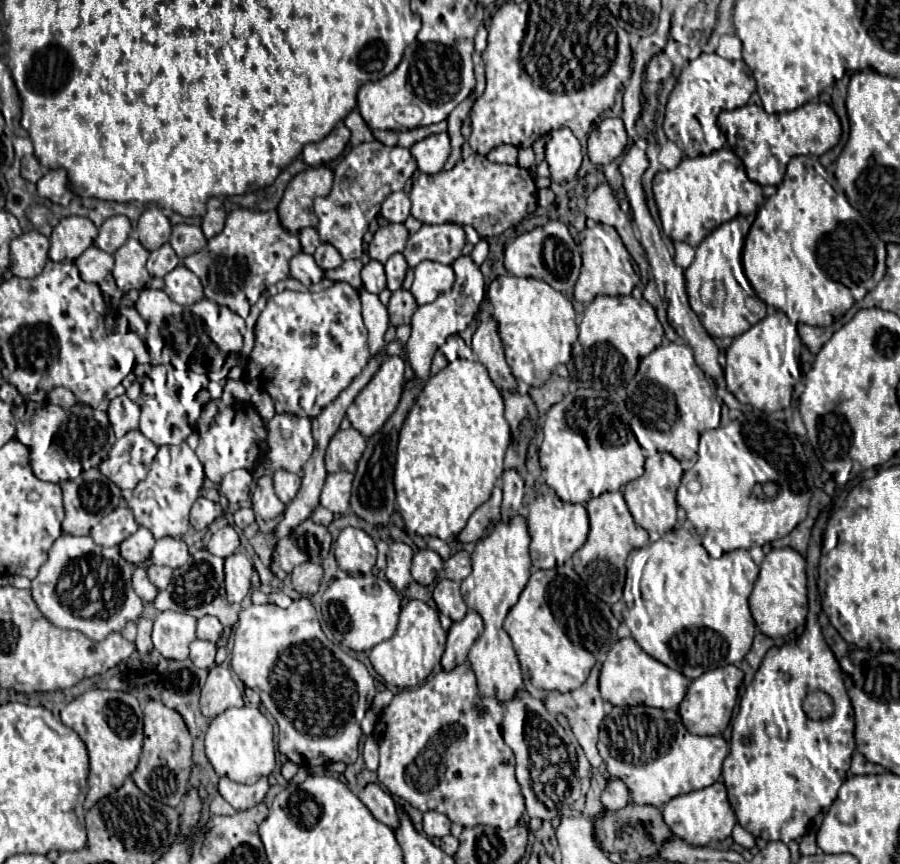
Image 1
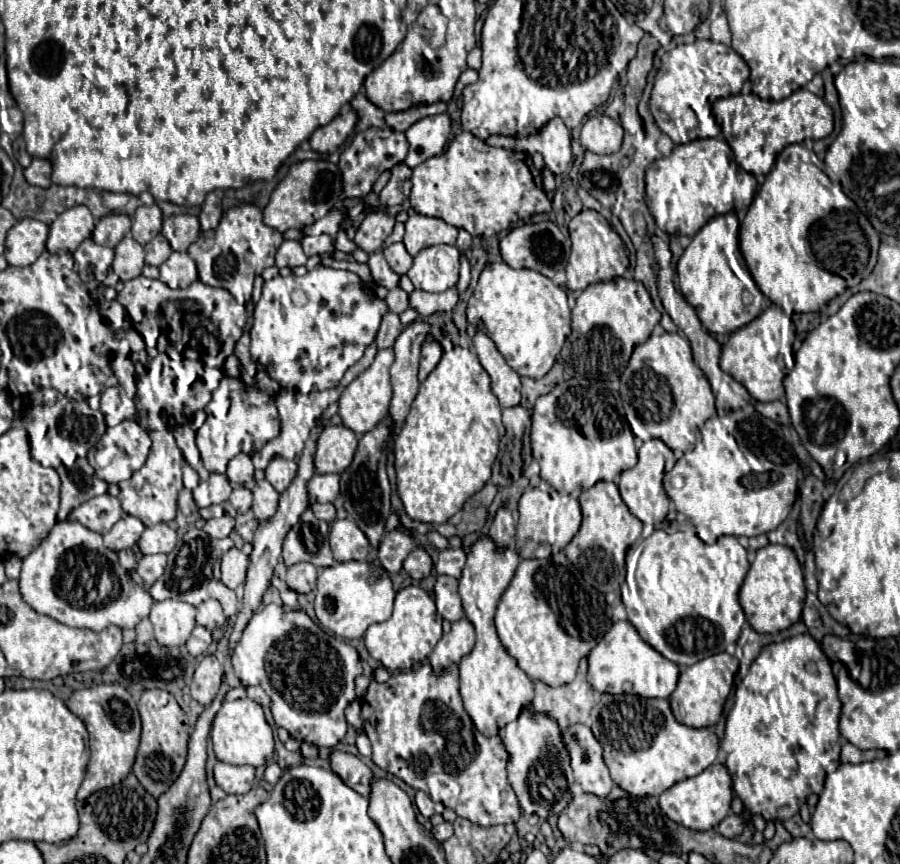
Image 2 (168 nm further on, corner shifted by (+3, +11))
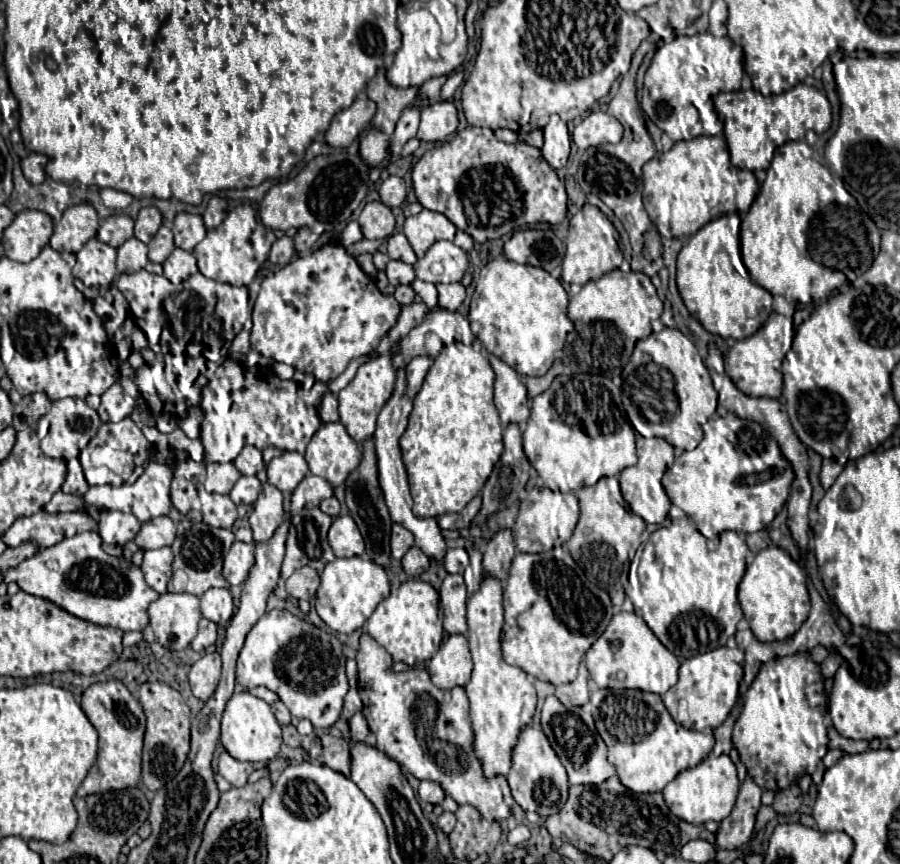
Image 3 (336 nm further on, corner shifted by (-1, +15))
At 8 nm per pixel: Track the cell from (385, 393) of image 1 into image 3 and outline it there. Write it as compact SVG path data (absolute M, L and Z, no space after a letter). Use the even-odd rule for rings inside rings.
M380 355L364 365L358 367L354 379L338 393L338 413L340 413L340 423L346 427L348 435L356 441L362 443L374 435L376 429L376 417L382 409L382 405L390 399L396 383L396 371L392 367L392 357L390 355Z

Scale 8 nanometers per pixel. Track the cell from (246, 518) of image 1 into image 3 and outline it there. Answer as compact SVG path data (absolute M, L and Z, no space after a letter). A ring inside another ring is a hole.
M242 475L236 481L234 489L230 491L230 499L236 505L252 505L258 499L260 489L262 489L262 485L260 485L258 477L246 477L246 475Z

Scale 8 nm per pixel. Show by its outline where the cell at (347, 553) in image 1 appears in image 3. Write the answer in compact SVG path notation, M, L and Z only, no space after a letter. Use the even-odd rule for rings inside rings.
M350 515L332 519L328 531L328 543L336 557L354 557L364 553L364 539Z

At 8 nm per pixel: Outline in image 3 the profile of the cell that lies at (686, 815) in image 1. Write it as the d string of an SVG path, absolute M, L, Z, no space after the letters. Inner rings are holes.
M712 755L712 757L706 757L700 765L678 773L676 779L670 781L662 793L668 809L676 817L694 825L702 825L706 821L722 821L724 817L728 817L738 797L738 785L740 781L732 759L728 755L720 755L720 757Z

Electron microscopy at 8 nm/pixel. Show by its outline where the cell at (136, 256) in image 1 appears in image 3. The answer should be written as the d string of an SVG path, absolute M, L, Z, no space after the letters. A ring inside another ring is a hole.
M136 237L128 239L124 245L118 247L118 271L120 273L140 271L146 267L146 263L148 263L148 247Z

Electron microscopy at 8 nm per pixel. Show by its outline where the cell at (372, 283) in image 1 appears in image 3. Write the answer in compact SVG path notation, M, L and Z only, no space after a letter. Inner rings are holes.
M390 261L388 267L386 267L386 275L388 275L388 281L390 281L392 285L412 283L412 281L416 279L414 267L412 267L412 265L406 265L404 261Z

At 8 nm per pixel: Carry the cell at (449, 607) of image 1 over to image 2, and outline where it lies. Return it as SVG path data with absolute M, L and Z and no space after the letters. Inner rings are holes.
M438 575L436 585L434 585L434 599L436 599L438 613L450 623L464 617L462 601L458 595L458 579L448 577L448 575Z

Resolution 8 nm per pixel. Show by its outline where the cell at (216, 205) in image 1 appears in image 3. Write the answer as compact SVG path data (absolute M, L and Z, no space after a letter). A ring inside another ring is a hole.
M212 197L208 207L206 207L206 211L204 211L204 215L202 215L206 229L214 229L216 225L220 225L224 221L224 217L226 217L226 209L228 209L226 199Z

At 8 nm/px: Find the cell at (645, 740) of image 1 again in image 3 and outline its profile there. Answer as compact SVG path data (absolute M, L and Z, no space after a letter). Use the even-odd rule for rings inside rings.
M598 689L590 697L592 717L596 721L596 729L608 747L608 761L616 767L616 775L620 783L634 793L656 793L662 791L680 771L696 767L700 761L708 757L714 747L712 731L692 731L674 723L668 709L664 707L660 695L644 693L638 689Z

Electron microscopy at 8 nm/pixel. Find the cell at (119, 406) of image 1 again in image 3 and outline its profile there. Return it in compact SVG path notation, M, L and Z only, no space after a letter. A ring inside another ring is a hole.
M114 383L104 395L102 403L98 407L98 415L102 421L122 421L132 413L134 399L130 395L124 395L120 383Z

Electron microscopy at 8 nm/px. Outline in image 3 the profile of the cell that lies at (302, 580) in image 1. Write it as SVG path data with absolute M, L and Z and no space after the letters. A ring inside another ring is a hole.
M302 567L290 579L286 579L286 591L294 599L310 599L310 597L314 597L318 585L320 585L320 577L312 567Z

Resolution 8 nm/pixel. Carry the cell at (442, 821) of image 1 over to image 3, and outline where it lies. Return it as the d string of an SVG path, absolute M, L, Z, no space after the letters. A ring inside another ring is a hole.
M420 781L418 795L420 795L422 801L434 803L434 805L438 805L438 803L444 801L444 789L438 783L434 783L434 781Z

